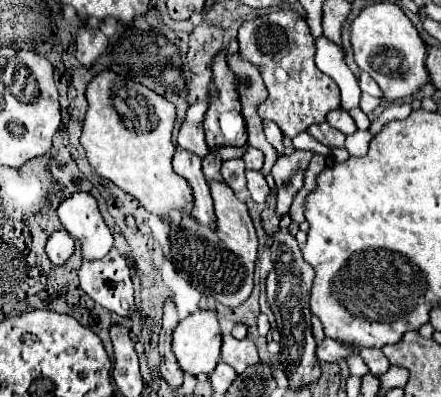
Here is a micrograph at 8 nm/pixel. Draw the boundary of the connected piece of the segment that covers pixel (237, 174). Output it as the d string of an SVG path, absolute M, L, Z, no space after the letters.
M241 159L223 161L221 175L223 175L223 181L225 181L233 191L245 189L245 163L241 163Z

